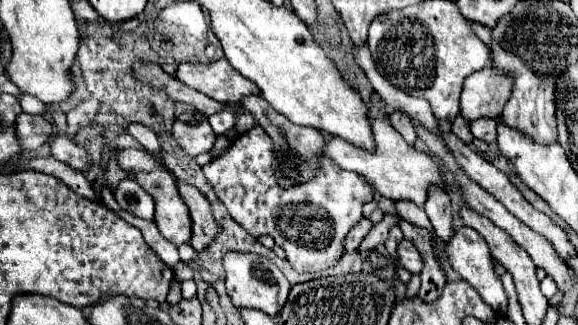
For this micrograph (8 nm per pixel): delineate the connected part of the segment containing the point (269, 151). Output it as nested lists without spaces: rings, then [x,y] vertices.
[[[260,125],[238,135],[230,147],[208,165],[202,167],[204,177],[212,185],[228,213],[252,237],[270,235],[276,245],[286,251],[286,259],[298,273],[320,273],[334,267],[344,253],[344,237],[350,227],[362,219],[362,205],[372,201],[374,189],[364,177],[344,171],[332,159],[322,159],[316,177],[310,181],[282,189],[272,171],[276,147]]]

